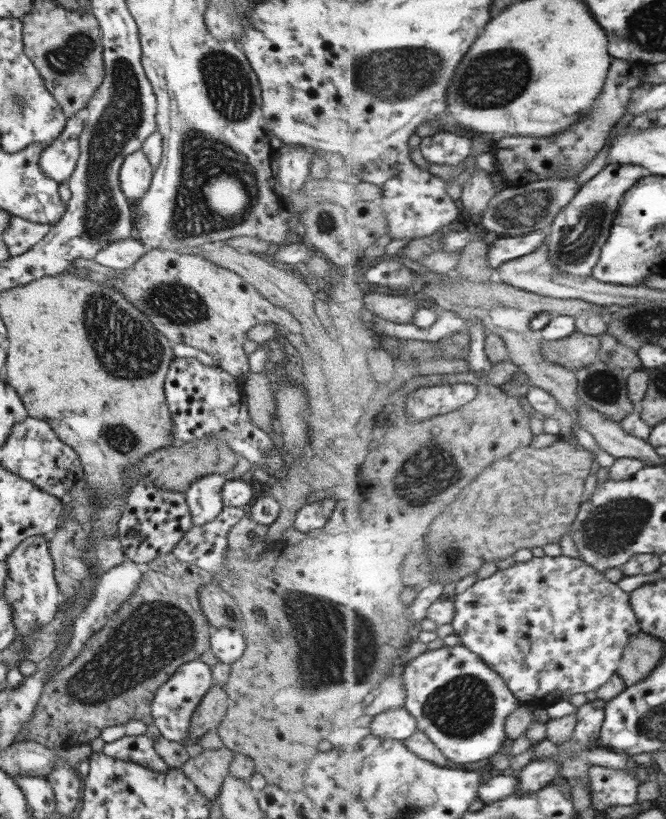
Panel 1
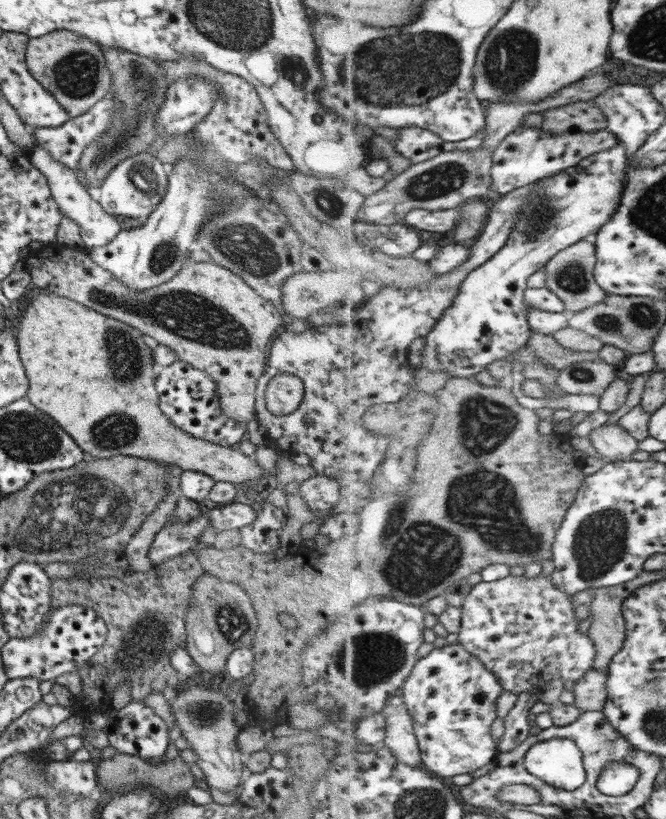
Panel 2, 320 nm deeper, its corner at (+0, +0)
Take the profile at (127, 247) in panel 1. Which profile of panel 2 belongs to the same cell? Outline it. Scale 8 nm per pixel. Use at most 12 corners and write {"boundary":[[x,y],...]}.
{"boundary":[[41,148],[31,164],[47,179],[60,215],[79,227],[87,250],[120,231],[71,169]]}

